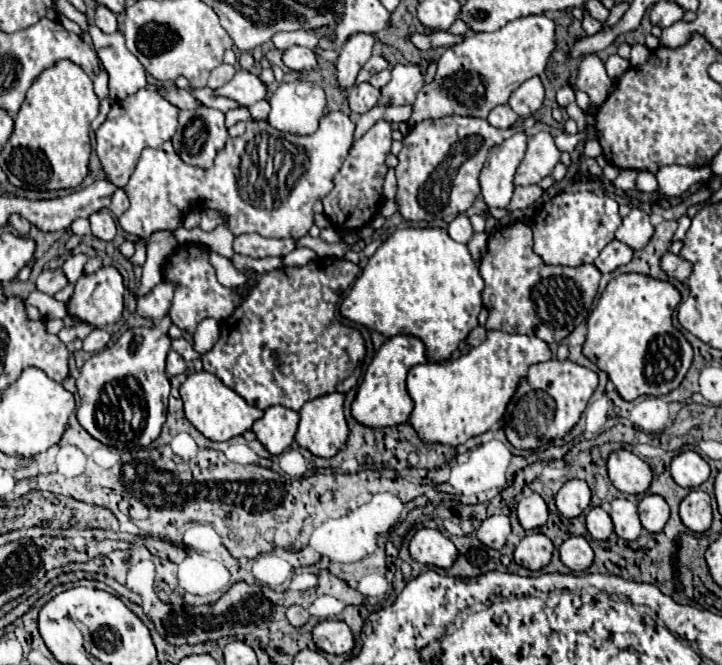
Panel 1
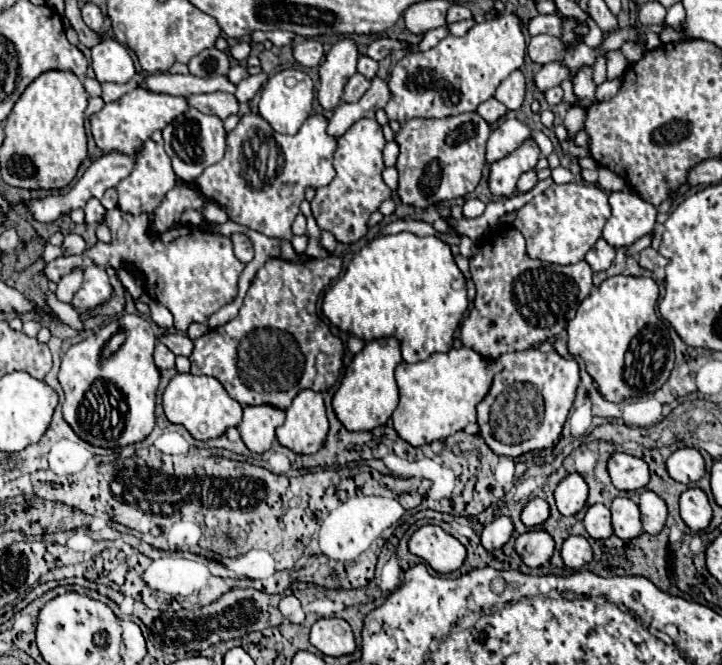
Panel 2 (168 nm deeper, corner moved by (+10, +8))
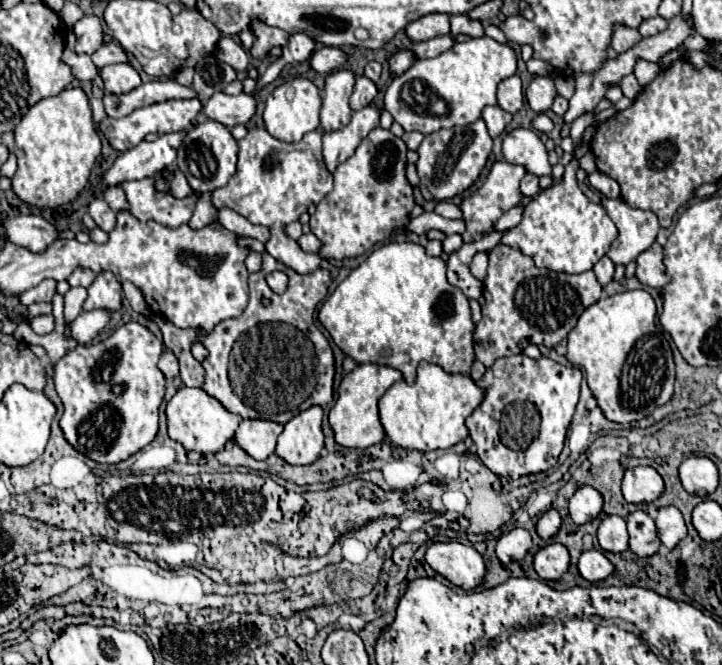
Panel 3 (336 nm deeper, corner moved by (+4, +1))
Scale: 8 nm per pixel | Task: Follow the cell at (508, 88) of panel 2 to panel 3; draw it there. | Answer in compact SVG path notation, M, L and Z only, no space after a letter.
M512 75L498 85L498 105L508 111L516 113L524 105L524 93L522 93L522 81L518 75Z

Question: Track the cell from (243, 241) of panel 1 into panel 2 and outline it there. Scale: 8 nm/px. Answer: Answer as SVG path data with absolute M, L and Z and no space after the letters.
M232 234L232 244L234 244L234 254L238 256L238 260L248 264L252 260L252 256L254 256L250 238L246 234Z

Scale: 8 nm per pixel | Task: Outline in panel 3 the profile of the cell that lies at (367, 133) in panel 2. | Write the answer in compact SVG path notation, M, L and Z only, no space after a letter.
M378 125L358 145L356 153L348 161L338 165L334 189L316 205L316 213L310 217L310 229L322 243L318 251L322 259L358 257L370 251L376 243L388 239L390 235L404 233L404 227L410 221L410 209L414 207L414 189L406 179L406 165L408 165L406 153L408 153L406 143Z

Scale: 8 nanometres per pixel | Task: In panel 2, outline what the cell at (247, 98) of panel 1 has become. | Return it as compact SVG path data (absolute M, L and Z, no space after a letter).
M154 74L146 76L144 88L152 92L172 94L172 96L186 96L186 94L202 94L202 92L236 92L236 84L228 80L228 76L218 78L196 78L192 74Z

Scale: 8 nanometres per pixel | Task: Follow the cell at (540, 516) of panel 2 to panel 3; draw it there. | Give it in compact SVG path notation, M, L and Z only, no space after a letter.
M550 509L546 511L540 519L538 519L538 525L536 525L536 531L542 539L552 539L558 531L560 531L560 525L562 525L562 517L556 509Z

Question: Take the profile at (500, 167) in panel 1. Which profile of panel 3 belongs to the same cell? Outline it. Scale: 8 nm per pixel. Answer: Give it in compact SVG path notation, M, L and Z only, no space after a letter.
M514 129L504 137L502 143L504 161L522 165L532 175L550 175L552 165L548 163L548 151L540 137L530 129Z

